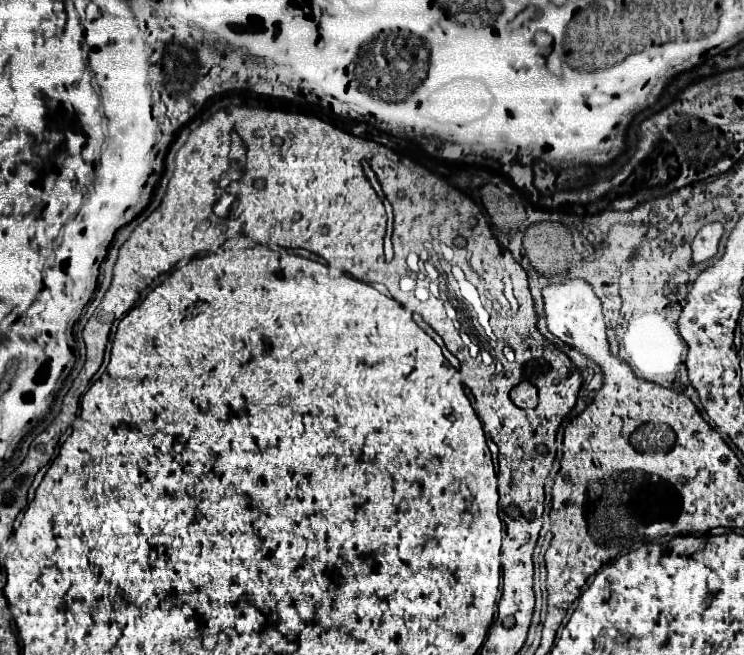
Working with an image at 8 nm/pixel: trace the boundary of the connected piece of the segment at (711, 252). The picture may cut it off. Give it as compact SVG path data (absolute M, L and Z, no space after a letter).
M719 222L705 224L695 240L693 240L693 262L705 262L711 260L717 254L719 248L719 238L723 234L723 226Z

